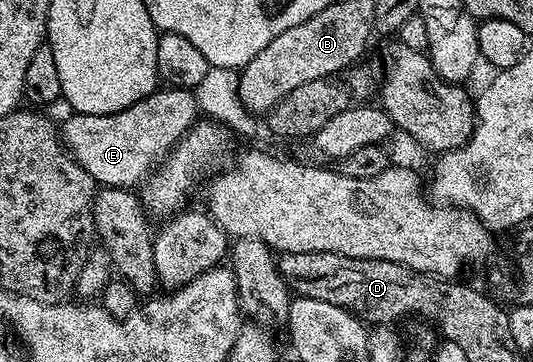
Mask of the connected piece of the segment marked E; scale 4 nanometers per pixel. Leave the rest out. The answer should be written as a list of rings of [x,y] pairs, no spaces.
[[[169,87],[164,91],[147,95],[143,99],[139,99],[139,103],[131,103],[131,107],[118,113],[108,113],[107,115],[74,113],[73,117],[59,125],[59,136],[65,148],[77,160],[79,167],[83,167],[83,171],[87,171],[97,180],[98,186],[127,190],[140,186],[157,168],[169,150],[175,148],[185,138],[187,131],[197,124],[199,110],[194,90]]]

